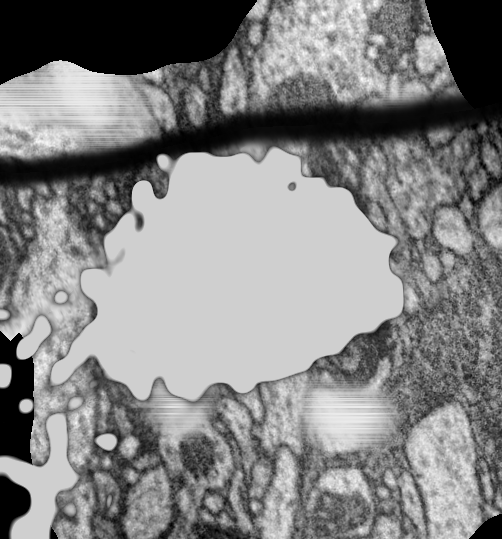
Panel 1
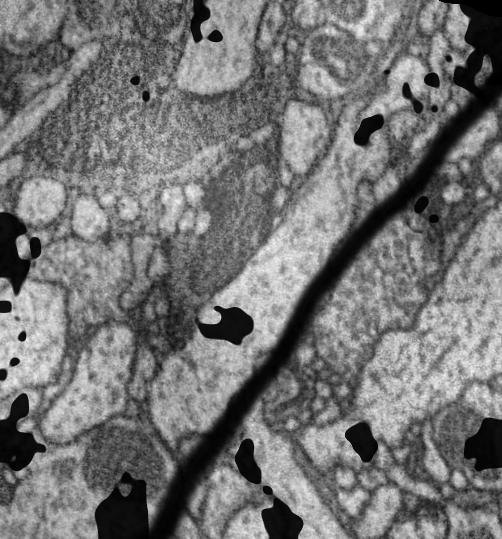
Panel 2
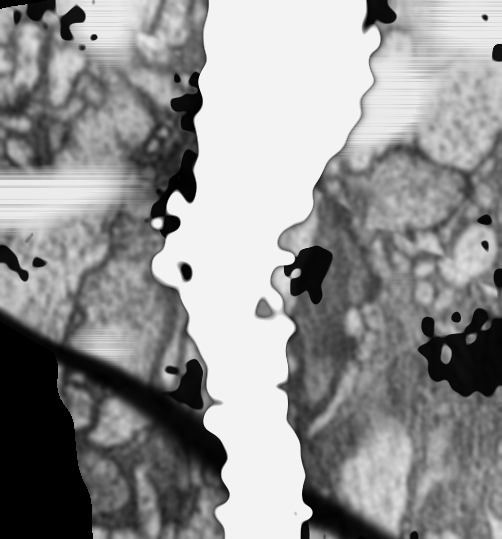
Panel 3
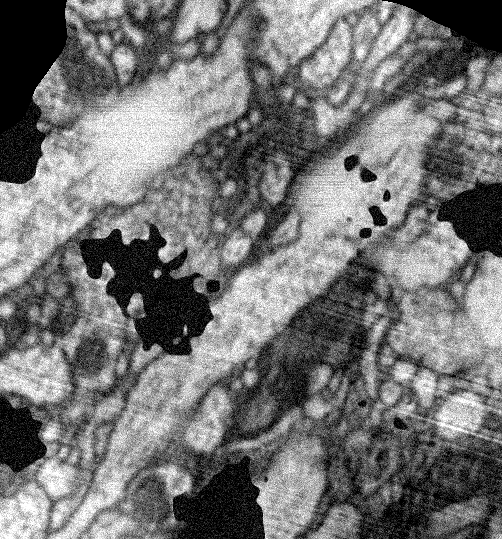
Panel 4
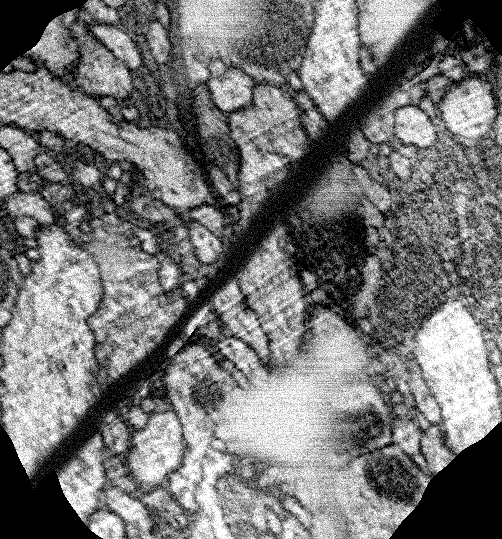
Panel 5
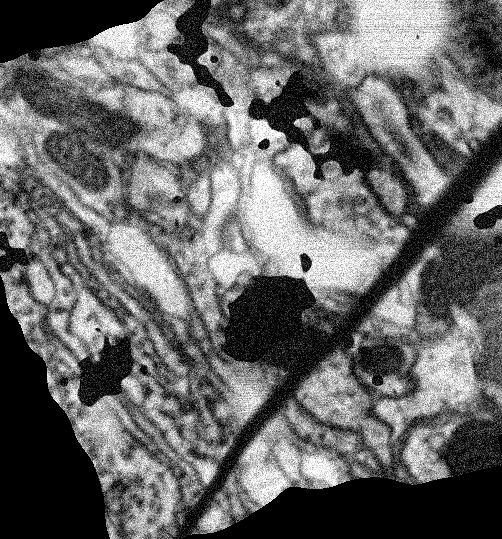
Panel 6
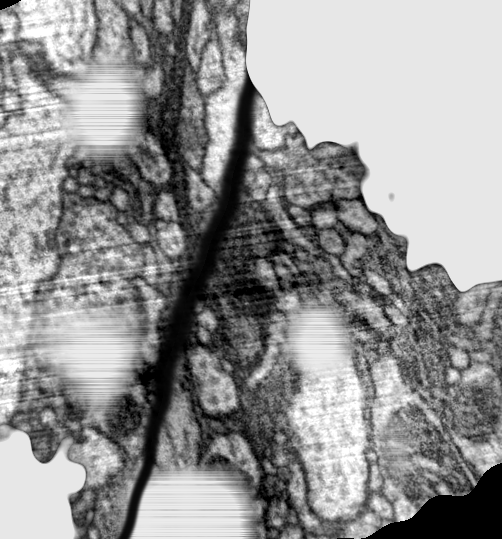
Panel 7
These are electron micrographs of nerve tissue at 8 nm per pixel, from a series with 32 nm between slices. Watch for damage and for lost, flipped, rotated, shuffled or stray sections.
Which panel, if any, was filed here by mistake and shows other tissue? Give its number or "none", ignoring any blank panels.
6

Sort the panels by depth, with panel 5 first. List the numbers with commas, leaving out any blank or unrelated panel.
5, 1, 2, 3, 7, 4

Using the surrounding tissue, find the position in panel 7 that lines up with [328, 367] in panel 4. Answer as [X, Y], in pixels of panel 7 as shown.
[262, 259]

